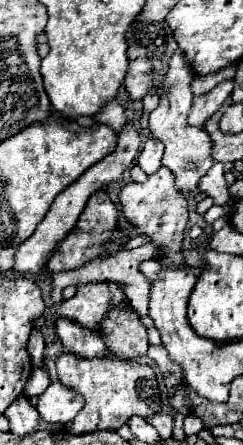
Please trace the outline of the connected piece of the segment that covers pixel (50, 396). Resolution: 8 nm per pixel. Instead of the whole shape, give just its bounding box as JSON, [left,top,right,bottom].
[37,381,83,423]

